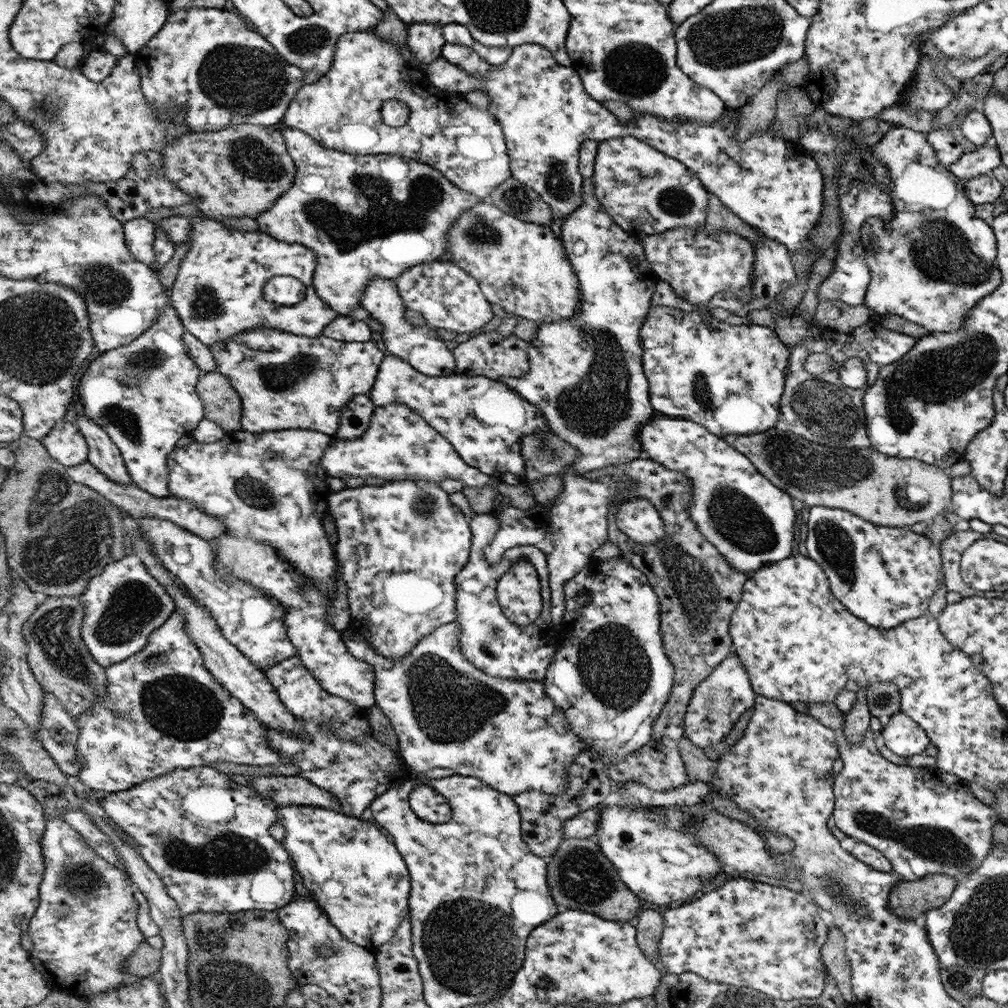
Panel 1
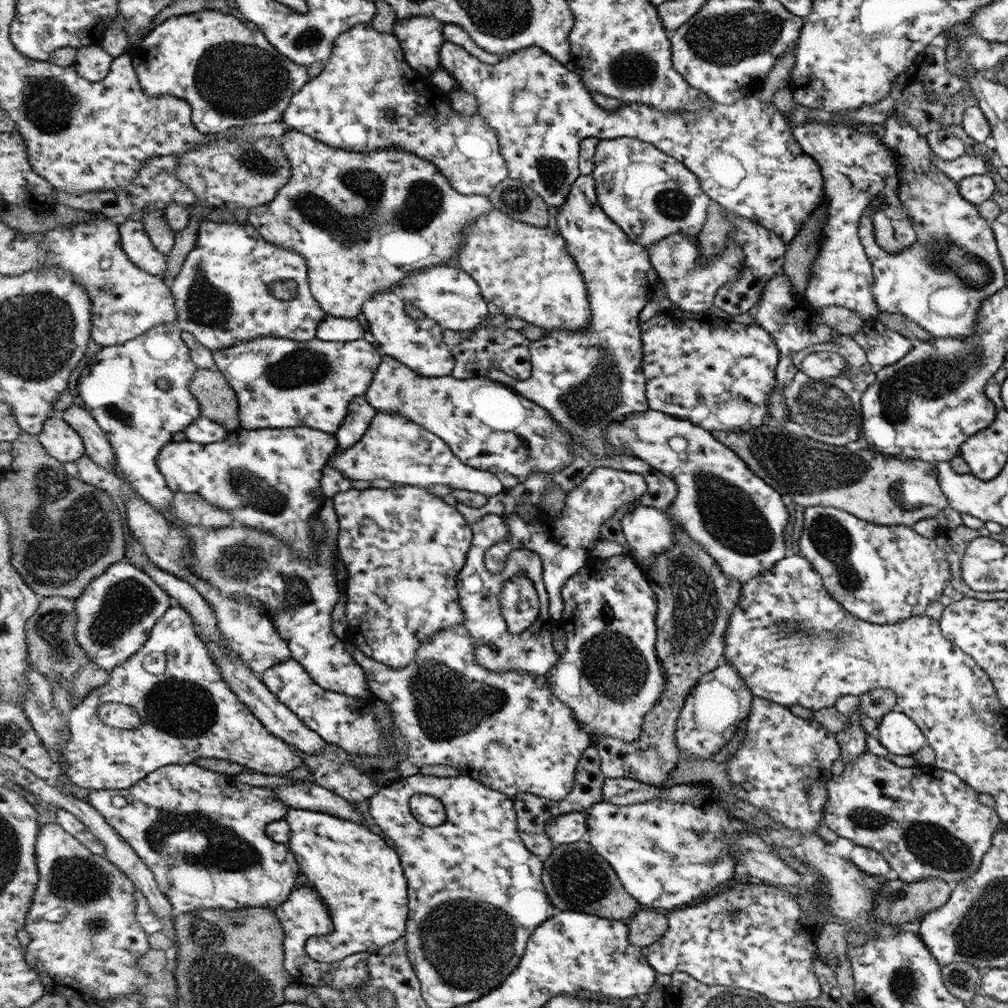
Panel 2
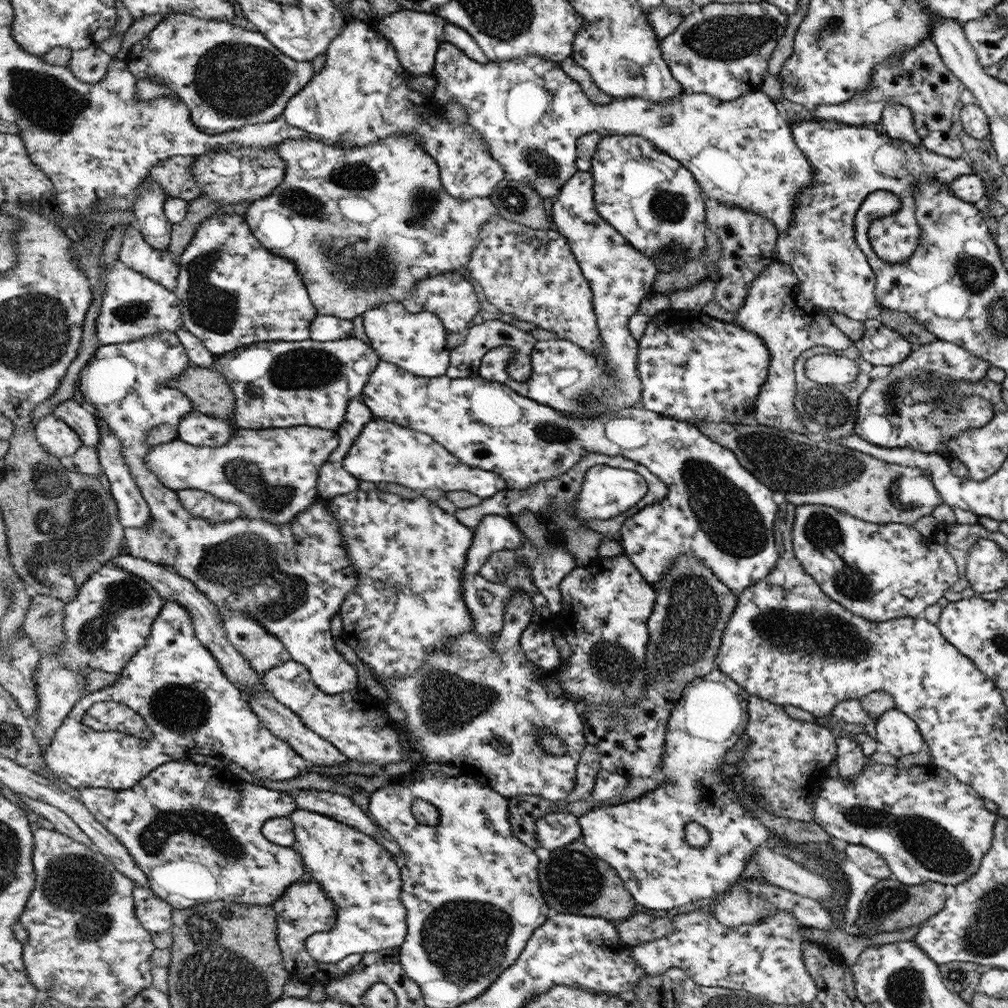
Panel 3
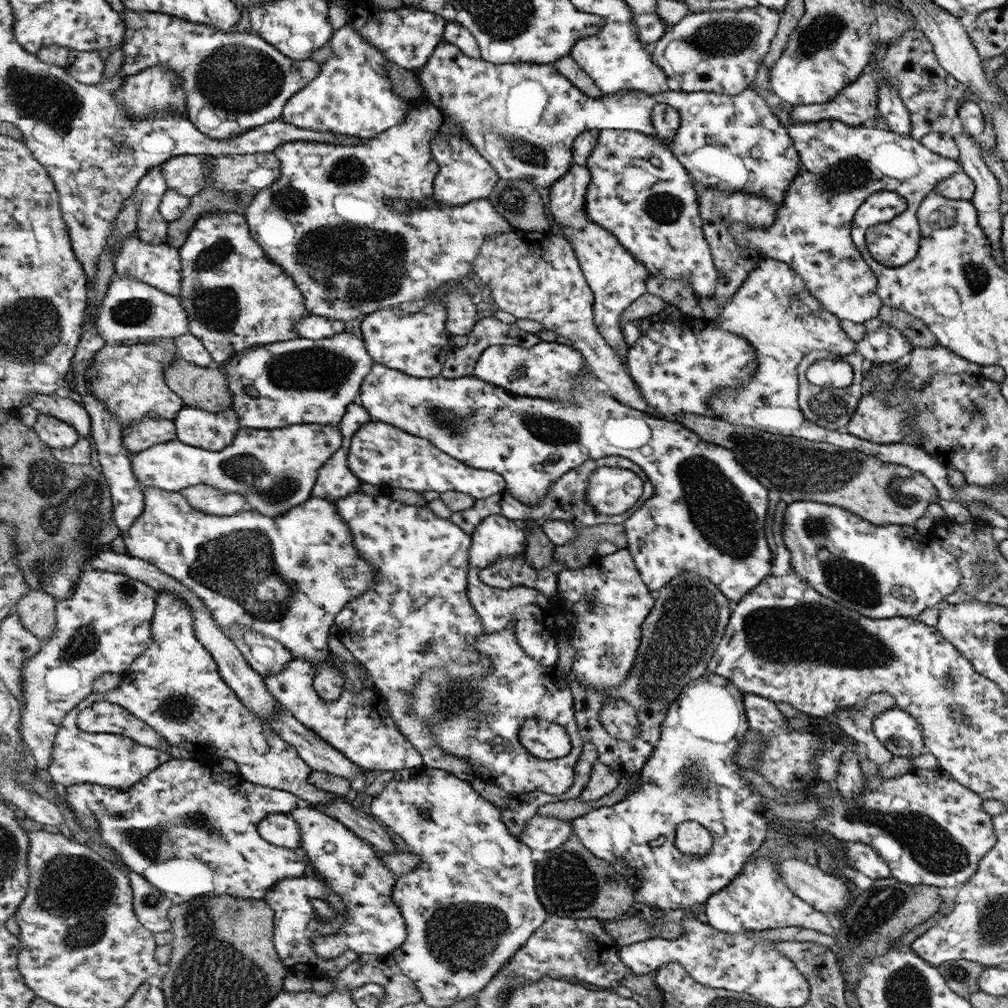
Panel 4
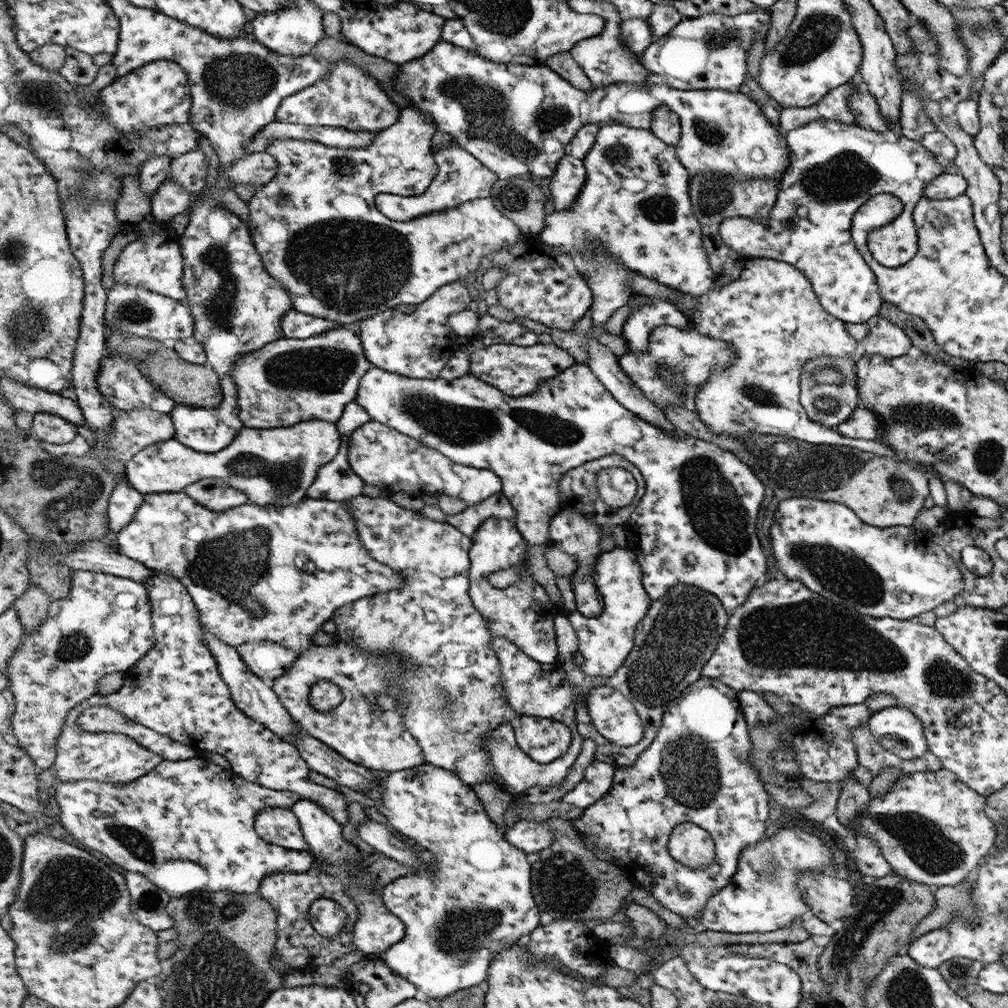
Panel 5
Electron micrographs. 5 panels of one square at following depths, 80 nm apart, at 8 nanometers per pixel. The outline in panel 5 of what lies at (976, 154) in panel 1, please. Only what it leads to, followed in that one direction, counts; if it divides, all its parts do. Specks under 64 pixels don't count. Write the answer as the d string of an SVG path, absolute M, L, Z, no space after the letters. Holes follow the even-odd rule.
M820 119L788 131L785 139L791 154L770 219L726 219L719 228L721 239L750 259L780 260L794 265L811 280L816 297L828 313L845 323L867 323L879 315L884 302L879 296L877 277L852 236L857 211L882 192L902 201L902 212L890 224L871 230L867 236L875 259L887 268L898 268L912 260L918 250L912 211L923 196L923 188L947 170L930 149L905 136L899 137L892 129L874 132L856 124Z

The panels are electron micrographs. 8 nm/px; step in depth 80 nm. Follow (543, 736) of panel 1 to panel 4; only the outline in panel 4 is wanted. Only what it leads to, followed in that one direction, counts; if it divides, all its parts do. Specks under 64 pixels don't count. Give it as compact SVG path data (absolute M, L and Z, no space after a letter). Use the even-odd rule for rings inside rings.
M509 624L503 631L479 636L475 648L492 661L491 670L471 680L458 680L451 676L447 668L425 672L411 692L414 712L433 728L438 748L468 760L475 772L474 779L500 787L511 796L530 792L564 795L575 783L575 765L583 753L584 743L576 719L574 693L569 688L564 669L558 665L548 667L528 656L515 636L513 624ZM528 719L544 719L564 727L571 738L570 753L560 759L544 760L529 752L520 739L520 730Z

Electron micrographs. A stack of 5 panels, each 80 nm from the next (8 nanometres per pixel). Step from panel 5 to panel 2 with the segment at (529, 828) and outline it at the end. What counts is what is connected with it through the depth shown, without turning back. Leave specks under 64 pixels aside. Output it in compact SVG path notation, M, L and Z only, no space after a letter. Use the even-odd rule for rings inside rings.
M582 811L562 814L548 820L545 833L554 847L578 842L584 840L588 834L588 819L588 814Z

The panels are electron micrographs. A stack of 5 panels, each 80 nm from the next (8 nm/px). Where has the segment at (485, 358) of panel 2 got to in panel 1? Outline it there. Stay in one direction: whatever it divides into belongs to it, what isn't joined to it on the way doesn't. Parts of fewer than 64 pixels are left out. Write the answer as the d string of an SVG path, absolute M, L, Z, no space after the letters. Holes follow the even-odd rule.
M498 332L480 333L456 346L452 352L455 357L455 372L466 376L487 376L490 379L520 378L530 370L528 342L516 336L502 336Z

